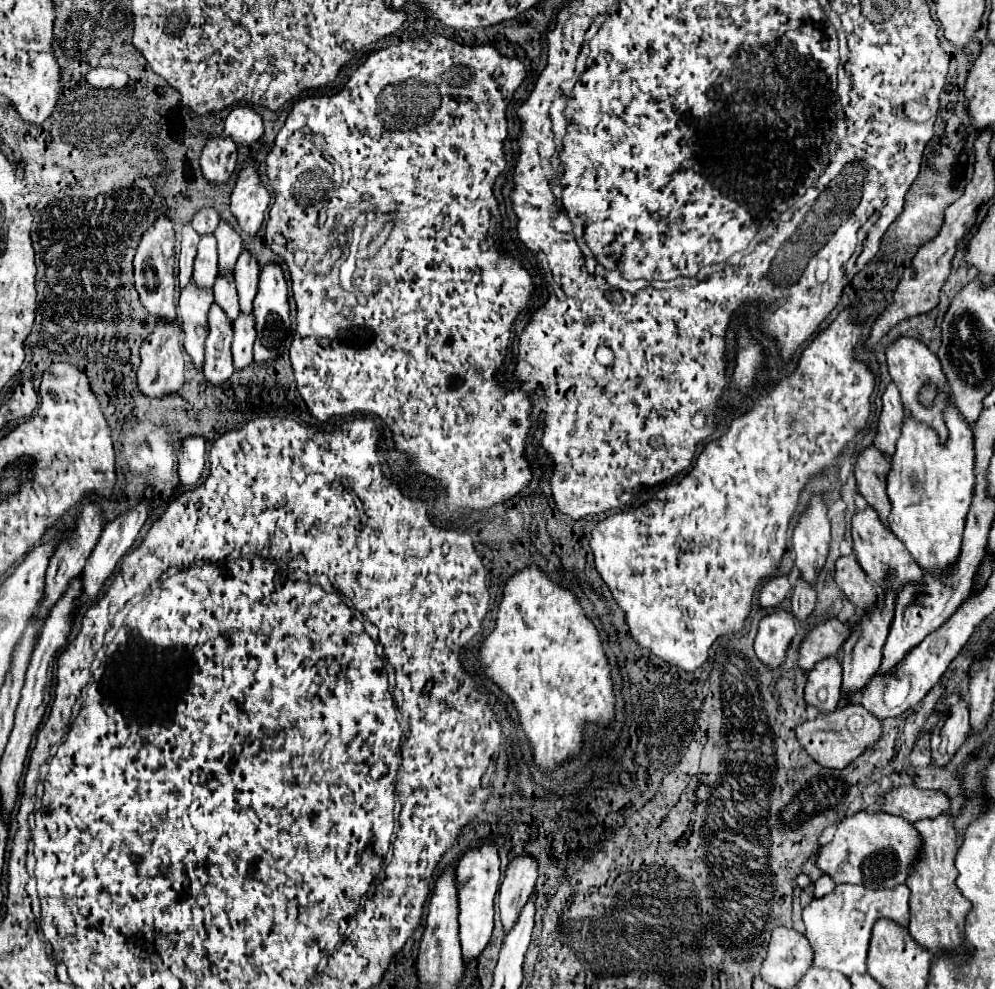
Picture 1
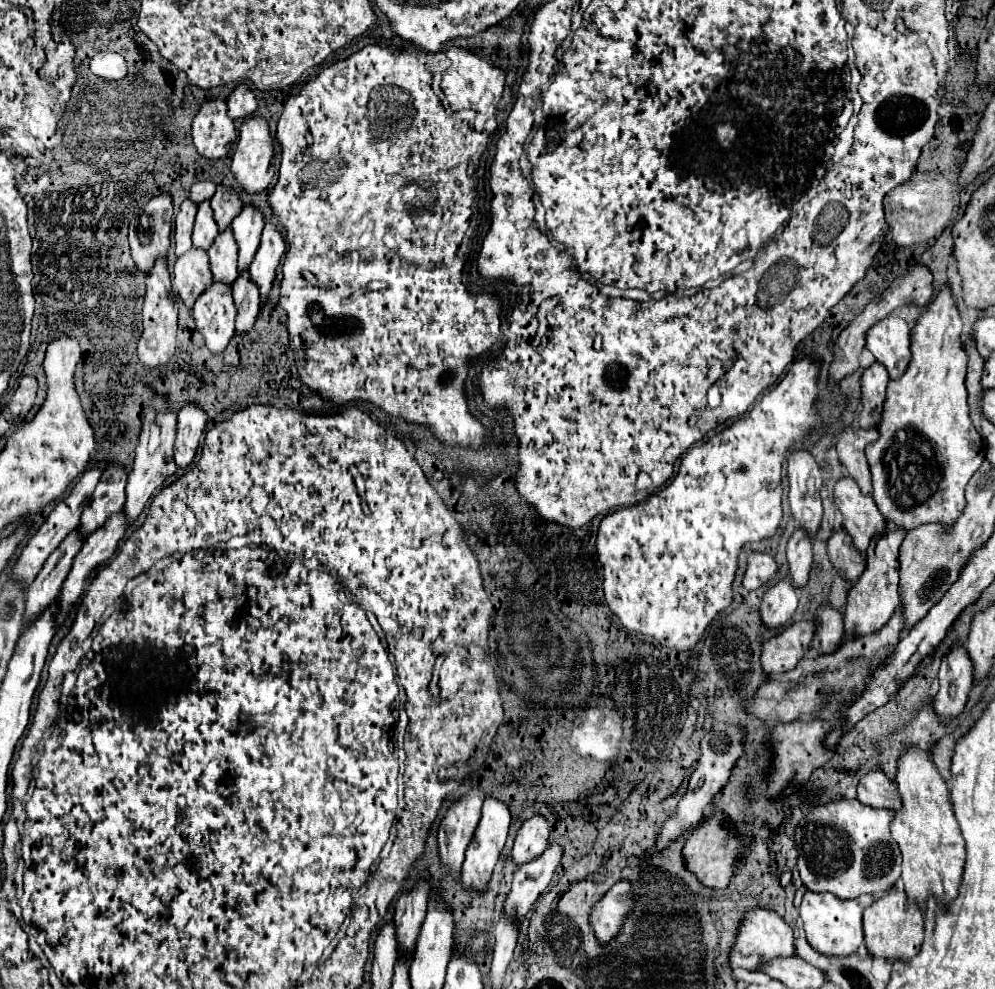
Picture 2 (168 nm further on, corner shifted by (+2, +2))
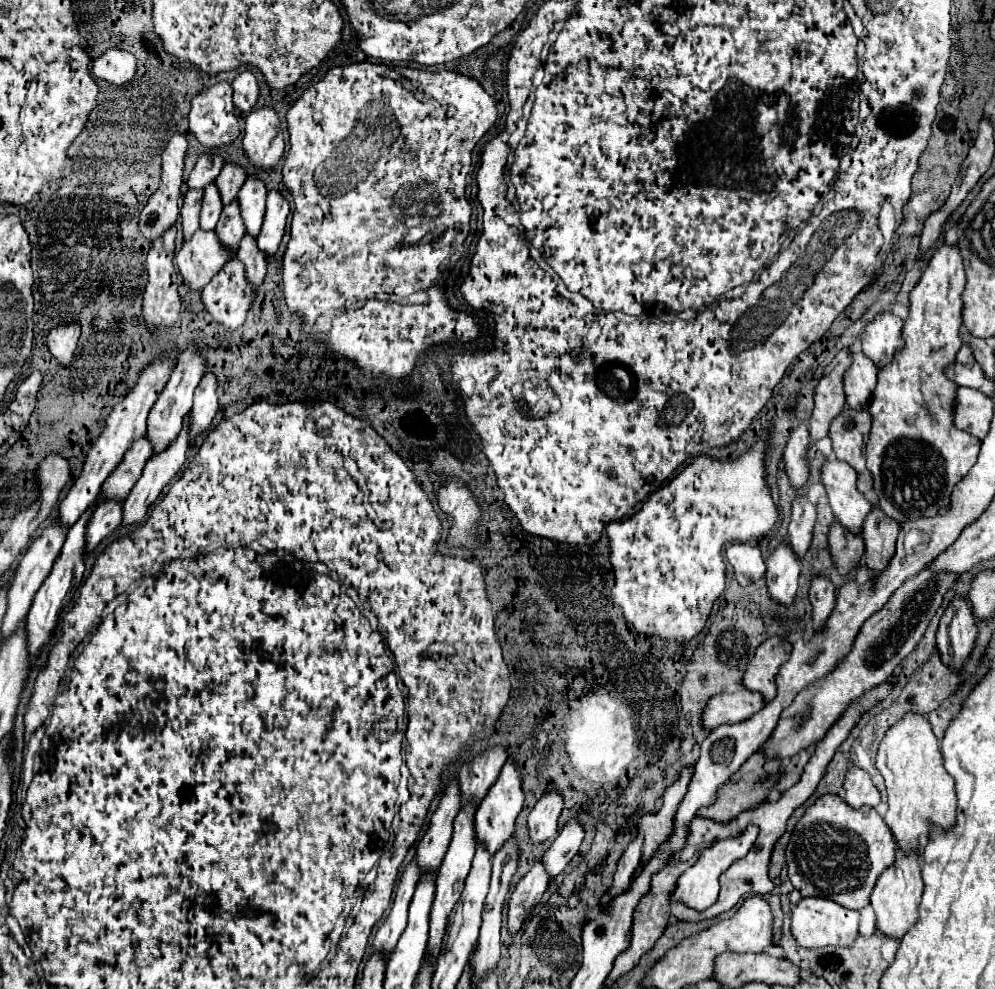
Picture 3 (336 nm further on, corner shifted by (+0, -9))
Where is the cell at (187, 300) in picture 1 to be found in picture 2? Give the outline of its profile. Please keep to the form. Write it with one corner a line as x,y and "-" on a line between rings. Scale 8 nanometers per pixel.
192,247
188,253
176,259
174,285
188,309
192,309
196,297
210,283
212,283
212,273
210,273
210,263
208,263
208,253
204,249

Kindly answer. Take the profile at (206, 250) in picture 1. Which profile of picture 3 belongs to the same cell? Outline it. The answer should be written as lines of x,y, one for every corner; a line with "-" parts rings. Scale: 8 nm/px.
210,184
204,190
204,200
202,200
202,212
200,212
200,228
202,230
214,230
222,212
222,200
218,194
218,188

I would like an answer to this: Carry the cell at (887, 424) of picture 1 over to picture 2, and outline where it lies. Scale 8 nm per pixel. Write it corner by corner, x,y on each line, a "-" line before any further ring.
874,361
868,369
864,369
860,377
860,391
862,391
862,409
858,423
862,427
866,425
878,425
880,423
880,409
884,403
884,393
890,377
884,365

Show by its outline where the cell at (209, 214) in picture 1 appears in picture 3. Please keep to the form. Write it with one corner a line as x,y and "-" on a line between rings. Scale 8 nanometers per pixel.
204,154
196,162
194,170
190,172
188,186
204,190
208,184
212,184
216,180
216,176
220,174
220,170
222,170
222,158
214,156
214,154

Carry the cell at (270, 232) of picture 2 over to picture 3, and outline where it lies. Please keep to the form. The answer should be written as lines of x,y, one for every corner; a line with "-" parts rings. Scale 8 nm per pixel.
270,192
266,198
264,224
258,236
258,248
262,248
266,258
272,258
278,252
278,246
284,238
288,212
290,212
288,202
278,192

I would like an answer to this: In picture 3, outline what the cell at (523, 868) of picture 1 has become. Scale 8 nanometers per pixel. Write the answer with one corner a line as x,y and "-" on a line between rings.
558,792
544,794
528,816
528,836
532,844
546,842
558,832
558,816
562,812
562,796

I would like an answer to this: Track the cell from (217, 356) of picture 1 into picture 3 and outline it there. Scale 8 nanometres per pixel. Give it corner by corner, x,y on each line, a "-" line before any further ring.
228,262
218,276
202,290
206,312
226,330
236,330
244,324
252,302
252,290
244,280
244,264

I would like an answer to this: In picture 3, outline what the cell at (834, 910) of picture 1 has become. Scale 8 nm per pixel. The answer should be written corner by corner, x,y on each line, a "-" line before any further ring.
802,898
800,904
792,910
792,934
798,944
804,948
822,948
822,946
848,946
858,938
860,914
854,910
846,910
840,904
828,898

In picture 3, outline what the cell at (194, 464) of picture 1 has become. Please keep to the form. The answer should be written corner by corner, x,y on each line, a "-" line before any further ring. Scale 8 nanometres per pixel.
206,374
194,392
194,404
190,410
190,450
196,446
196,438
210,428
216,412
216,378
212,374

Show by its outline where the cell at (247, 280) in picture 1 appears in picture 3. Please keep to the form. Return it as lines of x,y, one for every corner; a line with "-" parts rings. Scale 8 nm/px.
248,178
246,184
242,186
242,192
238,194
240,216
244,220
246,232
250,232
250,236
254,236
254,240
258,238
258,232
262,228
266,194
268,194
268,190
264,188
264,184
254,178

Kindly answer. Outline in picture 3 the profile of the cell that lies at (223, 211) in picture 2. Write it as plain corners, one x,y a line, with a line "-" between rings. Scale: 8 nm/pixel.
224,164
220,176
214,182
218,186
218,190
220,190
224,206
230,204
230,200
236,200
236,196
238,196
244,182
246,182
246,172
240,166

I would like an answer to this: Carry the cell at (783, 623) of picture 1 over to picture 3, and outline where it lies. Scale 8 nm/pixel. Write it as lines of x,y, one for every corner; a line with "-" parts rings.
780,544
774,554
766,560
766,586
768,594
776,604
792,606
798,590
800,562
796,560
792,548
788,544

